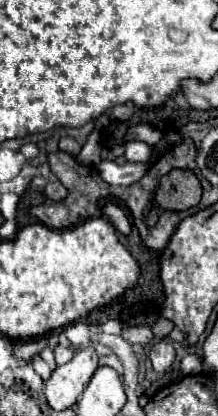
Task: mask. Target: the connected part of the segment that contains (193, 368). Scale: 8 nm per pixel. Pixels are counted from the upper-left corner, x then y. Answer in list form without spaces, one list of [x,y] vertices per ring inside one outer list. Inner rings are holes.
[[[186,355],[182,359],[182,373],[184,375],[198,375],[198,373],[202,373],[202,361],[196,355]]]

